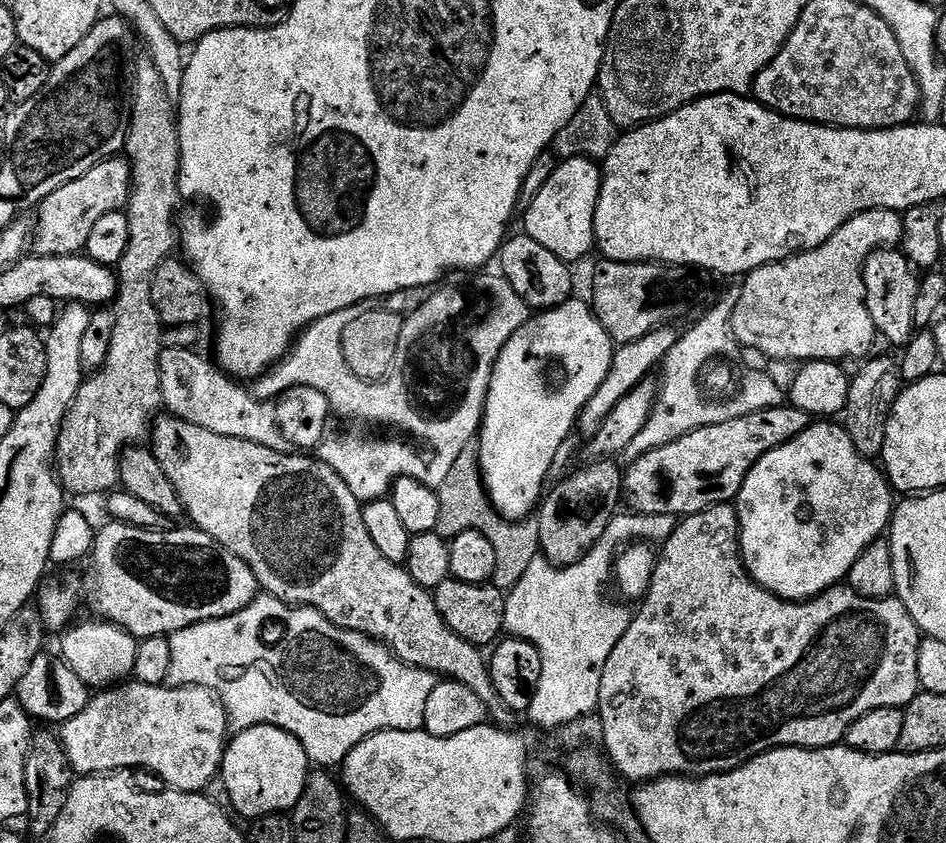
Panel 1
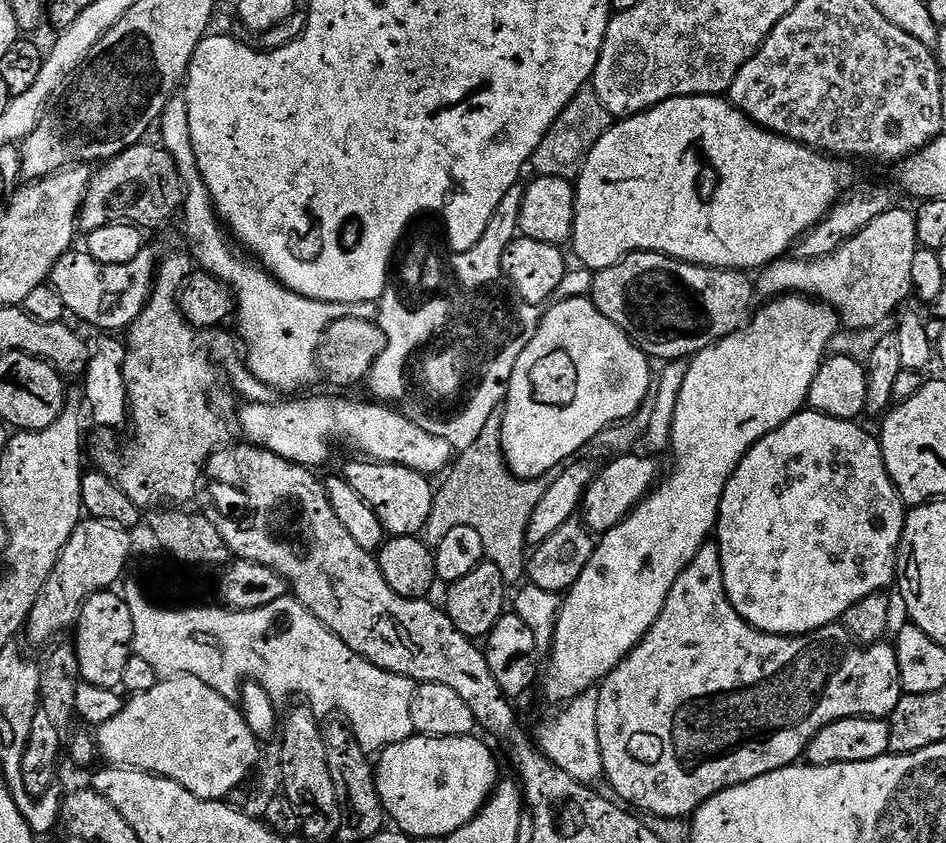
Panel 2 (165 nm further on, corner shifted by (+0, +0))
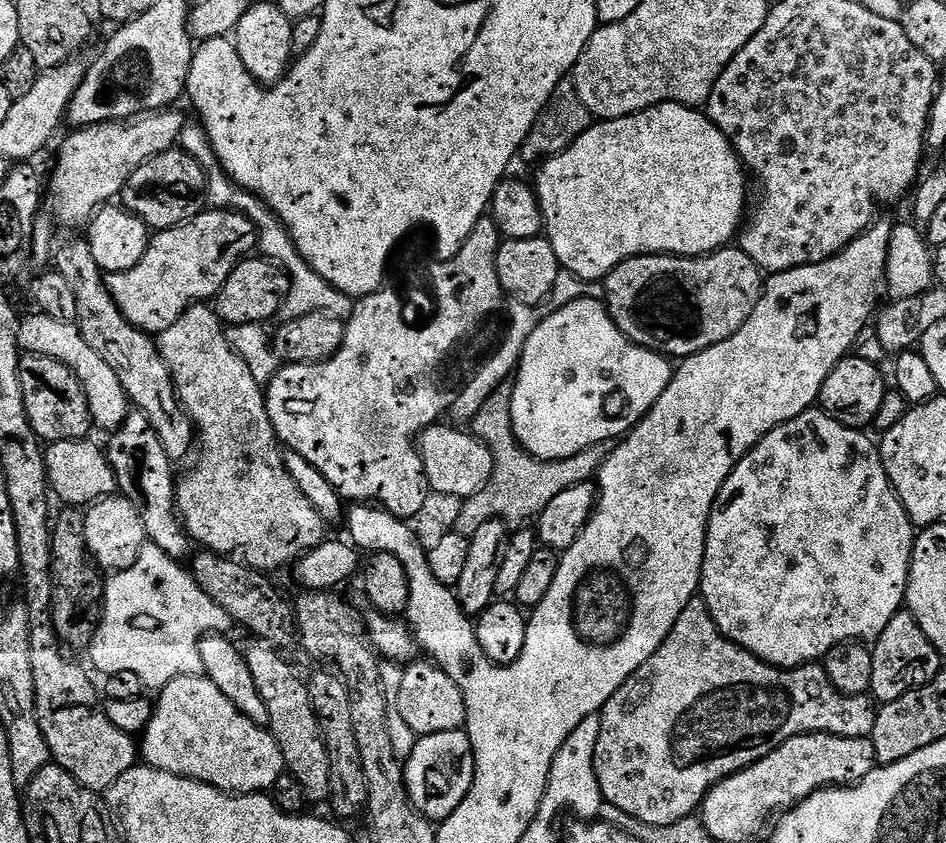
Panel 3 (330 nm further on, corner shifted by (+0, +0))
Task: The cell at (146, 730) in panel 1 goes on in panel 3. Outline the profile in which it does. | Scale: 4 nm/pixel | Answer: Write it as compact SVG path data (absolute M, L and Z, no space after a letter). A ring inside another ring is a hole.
M201 674L174 678L164 688L159 689L160 701L155 701L150 722L144 727L138 752L143 763L149 768L157 768L175 776L185 776L229 794L264 794L275 789L278 778L285 775L284 755L278 742L267 727L253 722L246 714L239 712L214 686L214 682Z

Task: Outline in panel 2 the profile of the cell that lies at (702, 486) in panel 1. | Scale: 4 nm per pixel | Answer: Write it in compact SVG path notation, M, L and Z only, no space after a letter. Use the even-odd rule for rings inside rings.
M620 454L612 460L604 469L597 471L592 477L590 486L584 495L582 505L582 523L589 532L603 534L614 526L618 526L627 518L628 513L636 505L642 503L649 492L656 487L656 464L651 460L653 457L636 456L637 454Z

